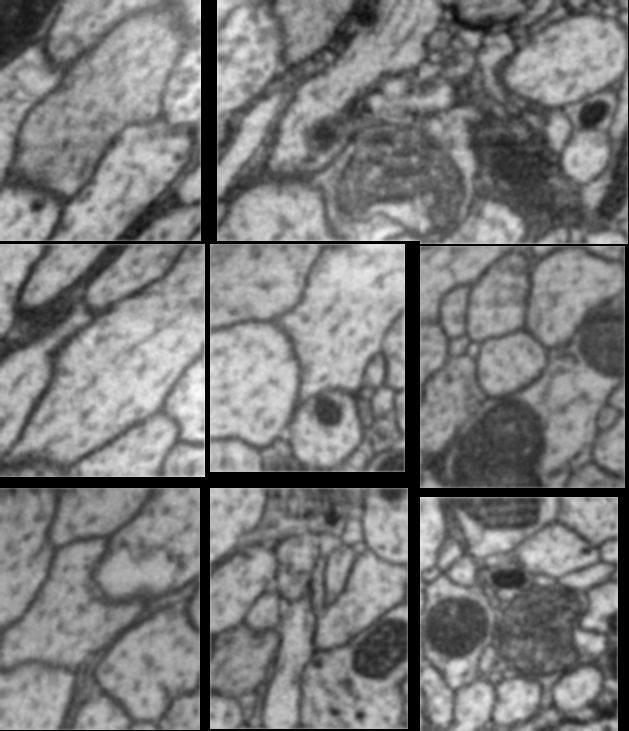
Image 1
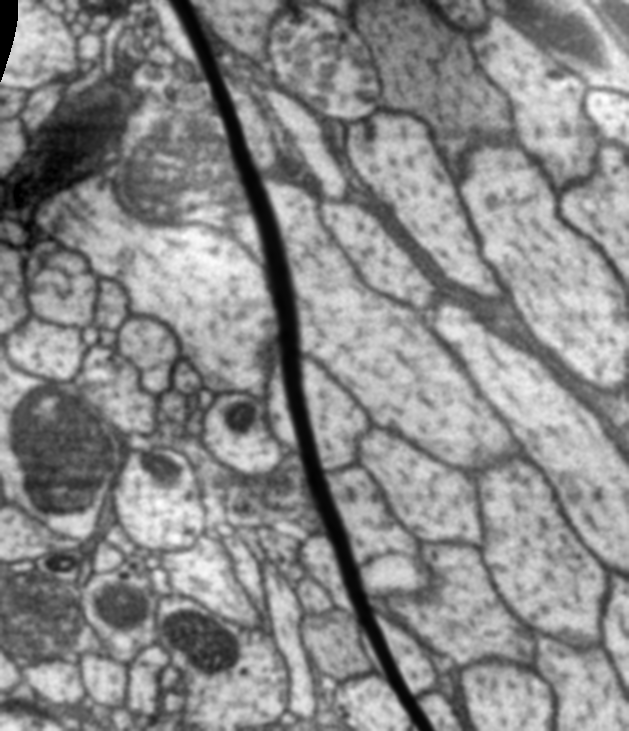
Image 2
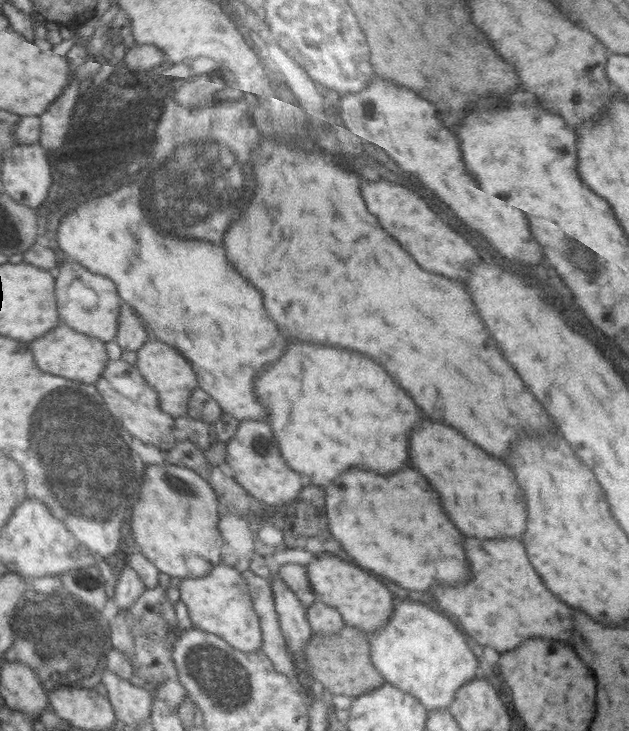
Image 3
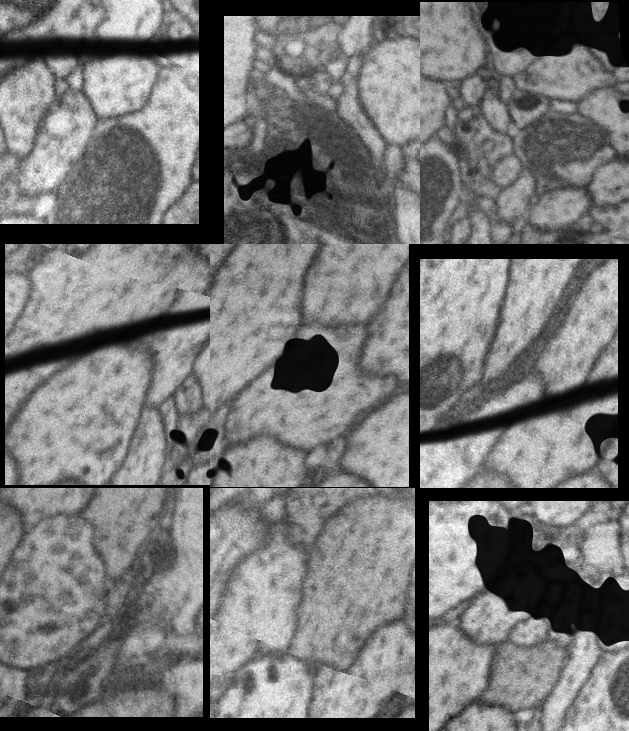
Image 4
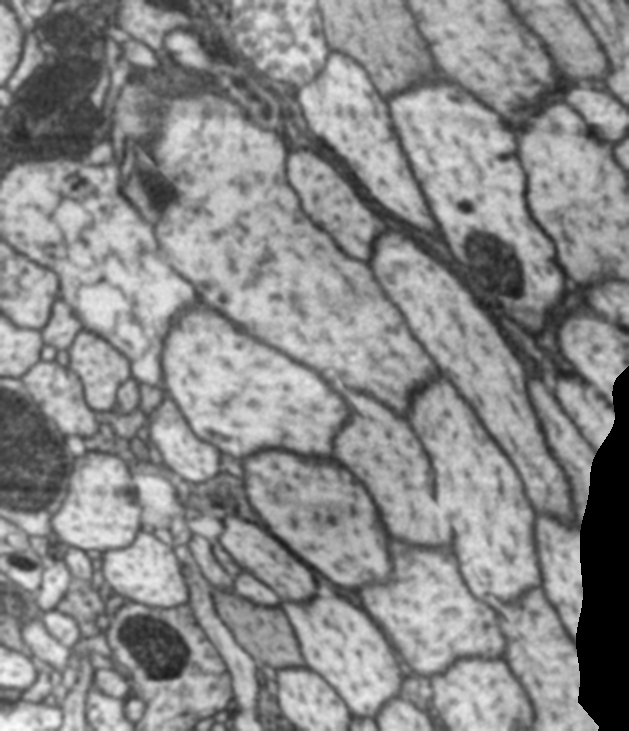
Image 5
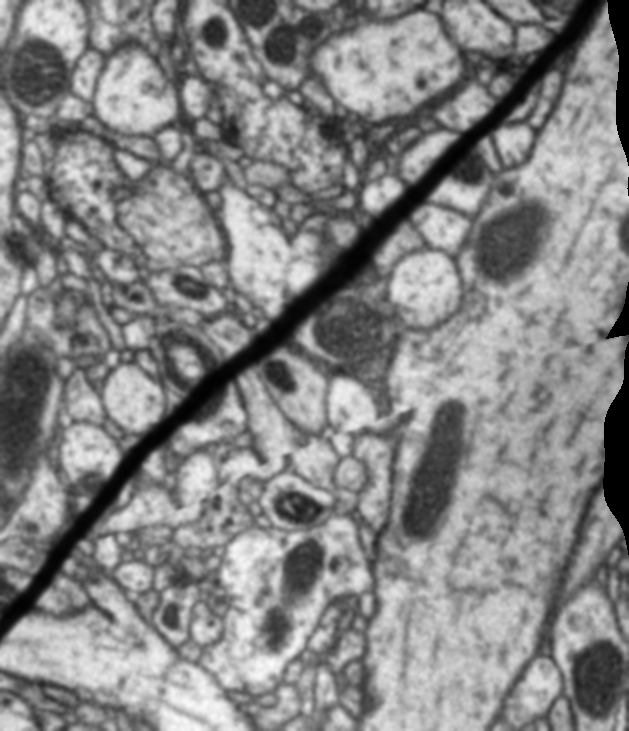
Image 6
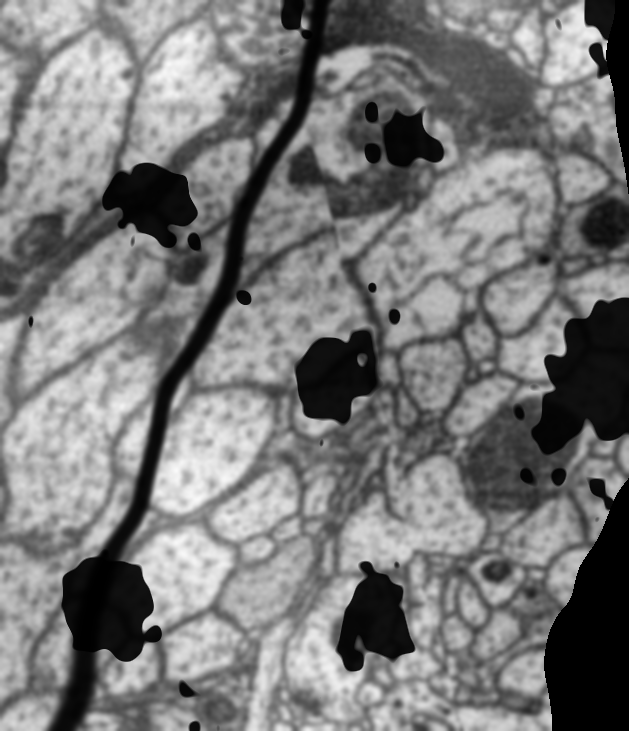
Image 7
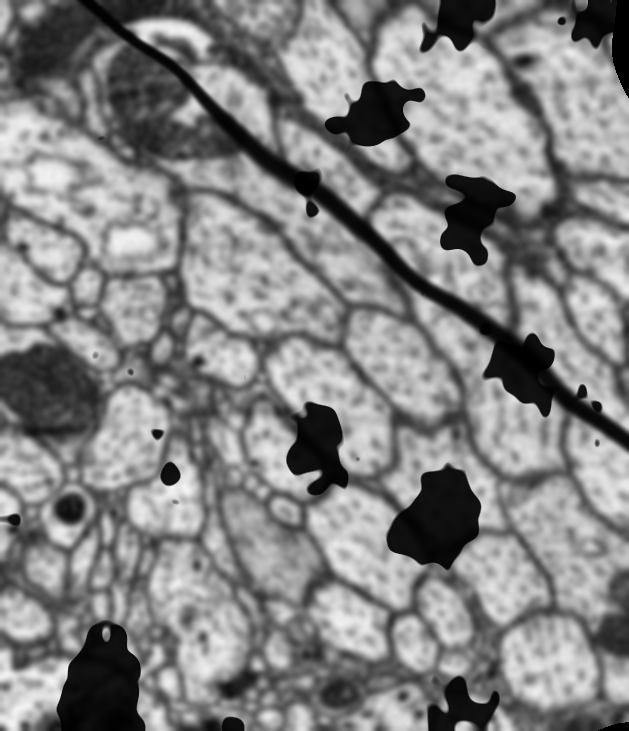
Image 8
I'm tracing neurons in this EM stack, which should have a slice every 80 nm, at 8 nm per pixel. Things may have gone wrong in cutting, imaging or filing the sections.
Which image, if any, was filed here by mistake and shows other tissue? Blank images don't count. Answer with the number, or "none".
6

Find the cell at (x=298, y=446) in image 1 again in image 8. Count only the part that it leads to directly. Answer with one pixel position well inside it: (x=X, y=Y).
(x=233, y=360)

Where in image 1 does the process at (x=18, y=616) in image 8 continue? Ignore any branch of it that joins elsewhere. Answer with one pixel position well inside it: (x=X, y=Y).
(x=516, y=700)

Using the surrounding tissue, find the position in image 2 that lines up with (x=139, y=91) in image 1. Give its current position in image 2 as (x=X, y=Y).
(x=405, y=87)

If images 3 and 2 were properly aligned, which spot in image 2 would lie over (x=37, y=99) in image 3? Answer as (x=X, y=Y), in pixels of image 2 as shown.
(x=30, y=69)

